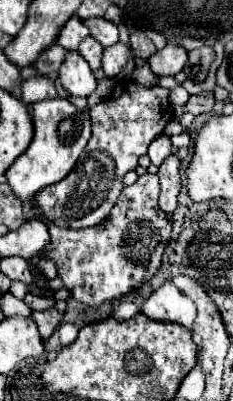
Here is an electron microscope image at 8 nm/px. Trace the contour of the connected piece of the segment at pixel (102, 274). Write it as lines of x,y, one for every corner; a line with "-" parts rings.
156,174
138,176
132,186
122,188
106,226
100,224
82,230
58,228
36,204
32,206
32,216
46,222
50,232
50,244
42,250
42,258
56,264
58,278
74,300
86,306
100,306
102,302
122,298
152,280
160,268
160,260
172,230
168,216
158,210
158,192
160,182

